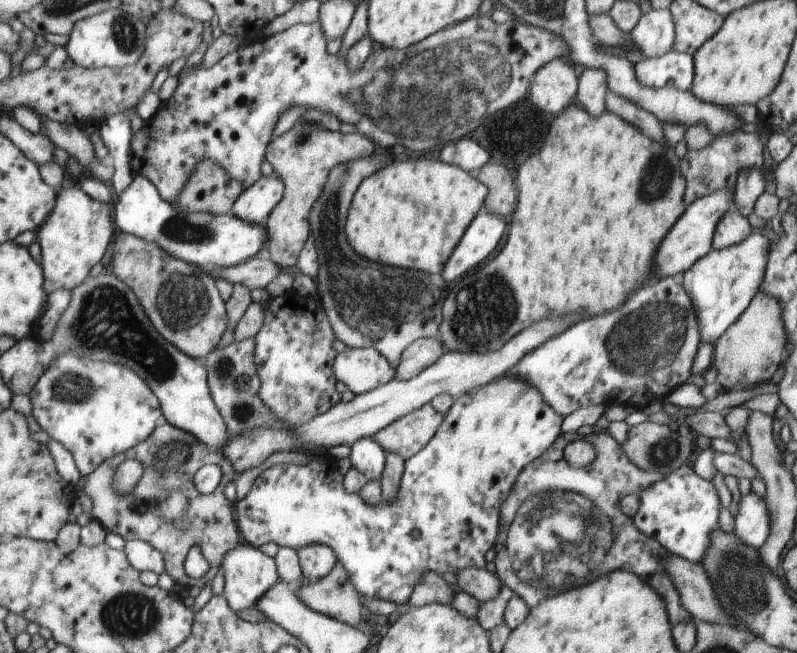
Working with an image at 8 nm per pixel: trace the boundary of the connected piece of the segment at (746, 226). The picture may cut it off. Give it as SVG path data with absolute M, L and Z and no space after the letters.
M728 209L716 225L712 249L726 248L742 242L751 232L753 227L736 209Z

